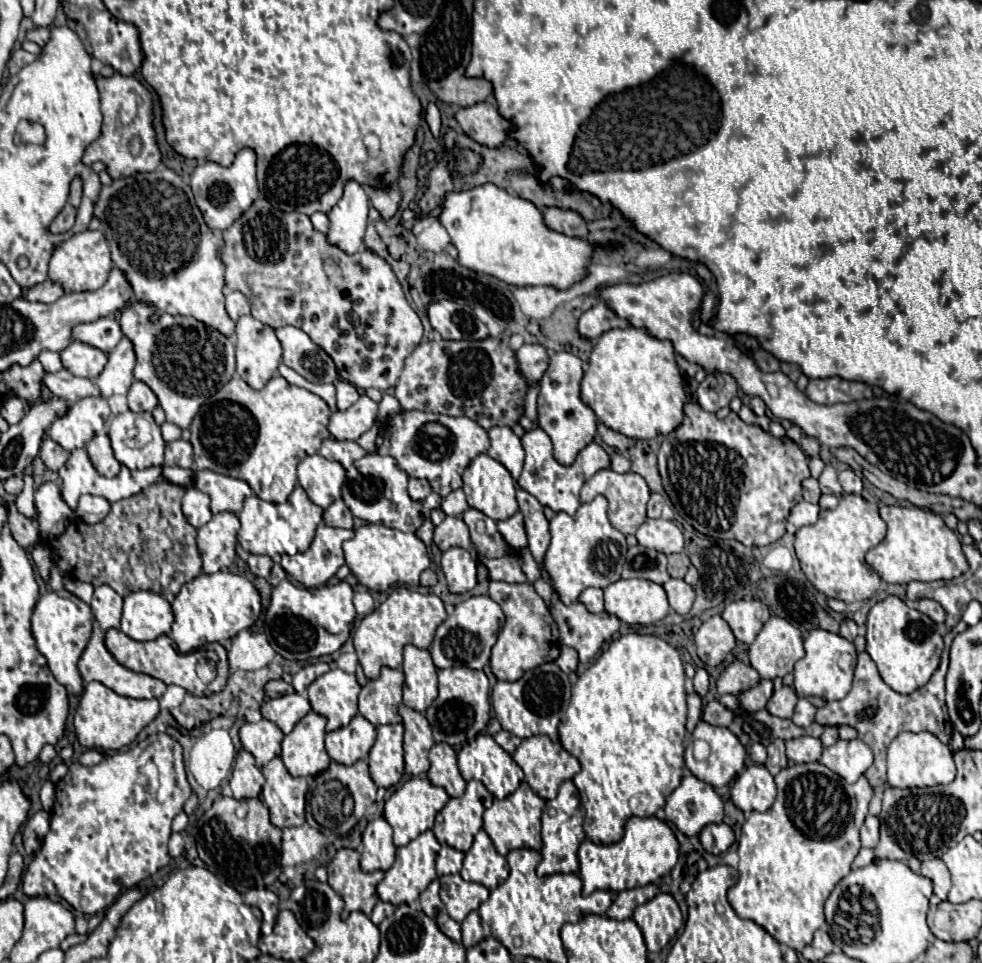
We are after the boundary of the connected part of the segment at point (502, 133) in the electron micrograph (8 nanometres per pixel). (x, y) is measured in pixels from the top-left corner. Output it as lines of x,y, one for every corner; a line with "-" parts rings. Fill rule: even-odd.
492,100
458,108
454,112
454,120
466,136
484,146
500,146
506,140
508,130
512,130
512,124
500,118

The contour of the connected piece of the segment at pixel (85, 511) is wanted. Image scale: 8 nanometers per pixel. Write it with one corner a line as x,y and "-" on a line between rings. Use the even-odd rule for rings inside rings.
82,496
76,508
76,518
88,522
88,524
98,524
106,518
110,512
110,502
100,496

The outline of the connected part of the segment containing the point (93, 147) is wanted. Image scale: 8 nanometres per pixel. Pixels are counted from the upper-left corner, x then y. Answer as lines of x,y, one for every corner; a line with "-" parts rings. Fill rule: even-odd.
114,72
110,78
94,74
98,92
100,92
100,106
104,114
102,134
88,146
84,154
84,164
90,166
92,162
102,162
106,172
112,178
126,178
140,172
152,172
160,166
160,150
156,146
156,136
152,130
152,96
150,92
134,78
122,76

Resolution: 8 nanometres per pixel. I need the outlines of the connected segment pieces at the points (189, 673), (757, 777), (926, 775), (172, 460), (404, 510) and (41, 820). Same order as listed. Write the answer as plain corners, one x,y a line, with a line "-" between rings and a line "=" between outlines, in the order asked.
108,630
106,632
106,648
110,650
110,654
120,662
124,664
126,668
134,670
134,672
142,672
142,674
148,674
148,676
154,676
158,680
162,680
164,684
176,684
176,686
182,686
186,688
190,694
194,696
210,696
214,692
220,692
226,684
226,678
228,678
228,664
226,660
218,660
218,676
216,680
212,680
210,684
204,684
198,676
196,676
196,664
198,664
198,654
196,652
188,652
188,654
180,654
176,652
176,646
172,642
172,638
168,636
160,636
158,640
152,640
152,642
138,642
138,640
132,640
128,638
124,632
120,630
=
752,764
746,766
744,772
734,780
730,796
734,806
744,814
750,814
754,810
766,812
776,798
776,784
766,766
=
902,732
888,748
888,784
896,788
922,788
948,784
956,776
952,752
930,732
=
174,440
166,444
166,466
192,468
192,444
184,440
=
366,454
358,462
354,462
354,468
360,472
360,478
346,480
346,484
342,486
342,500
346,502
350,512
364,522
378,522
402,532
416,532
416,528
424,522
420,514
422,504
408,498
408,474
398,468
396,460
392,456
=
40,810
28,818
24,832
22,832
26,854
36,854
40,850
42,840
48,834
48,830
50,830
50,814
46,810

